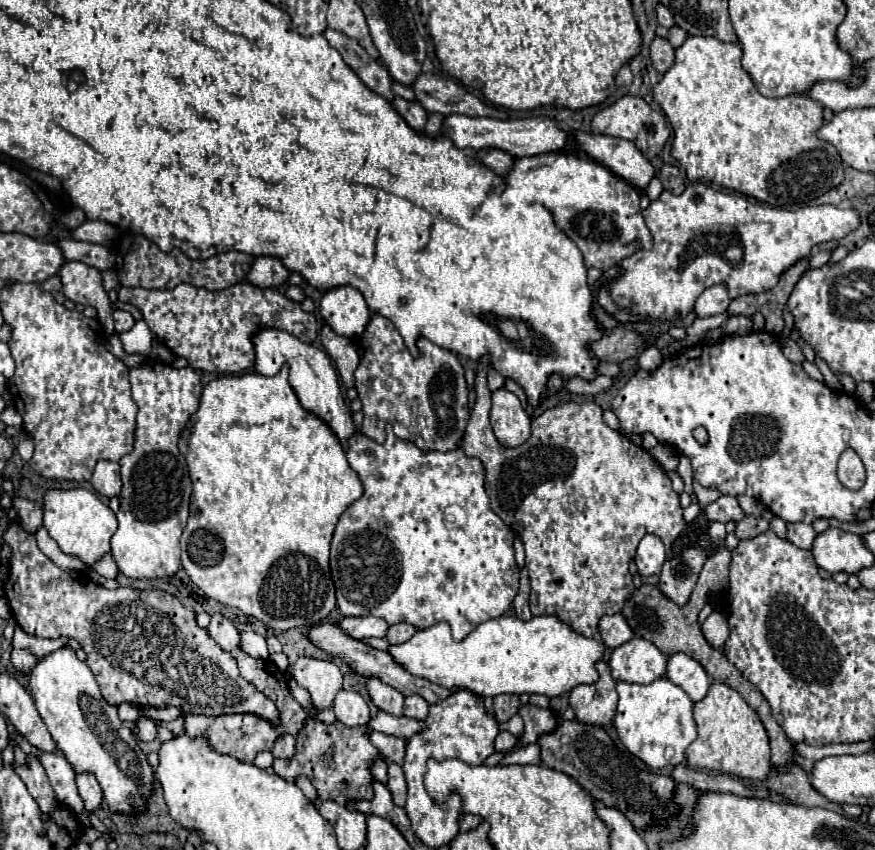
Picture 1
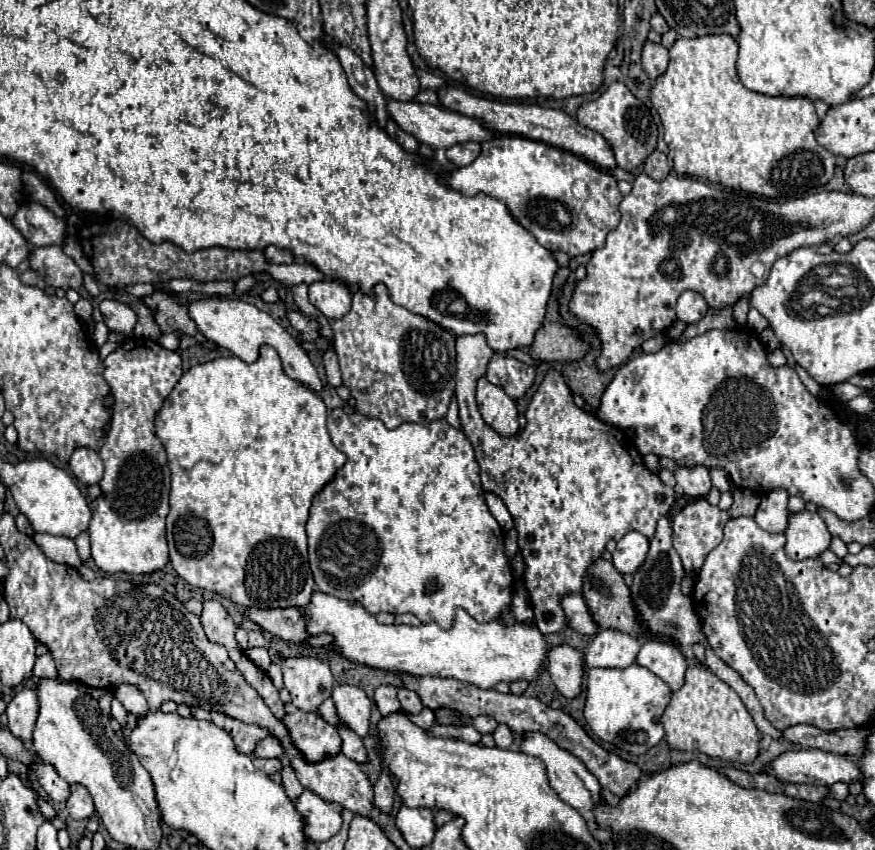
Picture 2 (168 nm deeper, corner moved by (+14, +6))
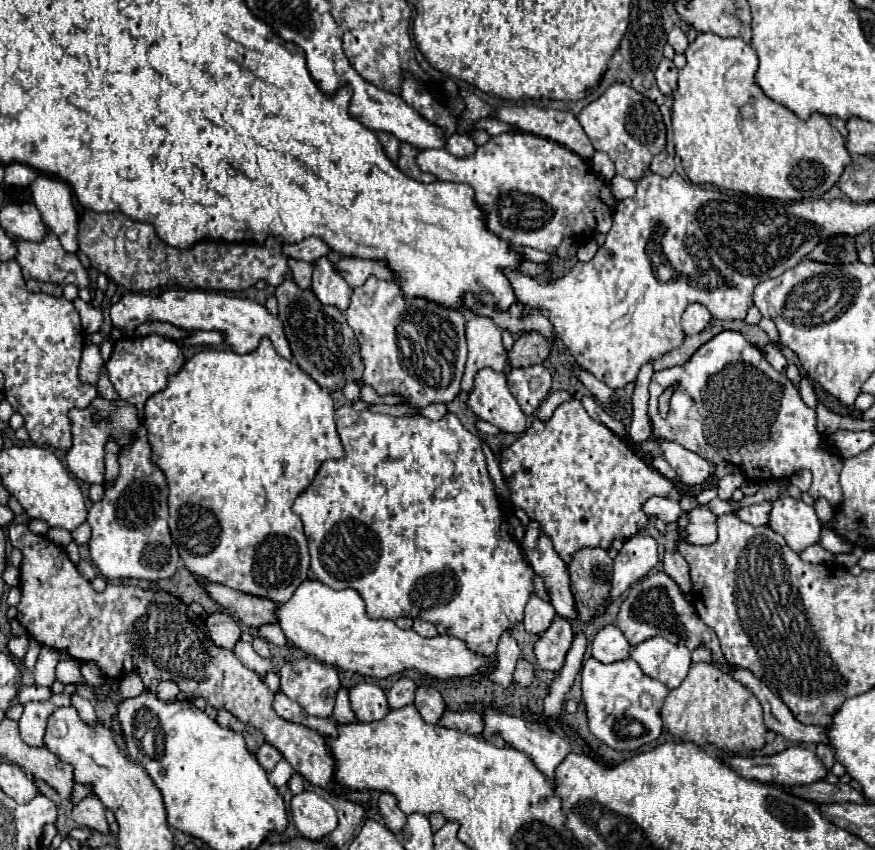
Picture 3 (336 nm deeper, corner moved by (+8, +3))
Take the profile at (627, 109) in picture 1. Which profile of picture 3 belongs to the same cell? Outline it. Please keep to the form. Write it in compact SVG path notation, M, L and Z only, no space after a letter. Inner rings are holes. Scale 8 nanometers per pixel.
M611 84L597 100L579 112L577 120L587 132L593 148L607 152L617 174L633 182L645 174L653 156L665 150L665 124L657 104L627 84Z

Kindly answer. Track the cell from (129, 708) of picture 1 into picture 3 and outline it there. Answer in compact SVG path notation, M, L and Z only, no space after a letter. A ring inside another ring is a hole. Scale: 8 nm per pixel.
M129 672L127 676L121 678L119 690L121 690L123 698L133 698L133 696L139 696L145 690L145 686L143 686L143 680L137 672Z

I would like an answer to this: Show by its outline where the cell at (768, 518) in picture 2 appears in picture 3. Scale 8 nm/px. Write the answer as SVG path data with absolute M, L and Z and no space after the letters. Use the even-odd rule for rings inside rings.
M765 502L765 504L743 506L743 508L739 508L735 514L737 514L743 522L747 522L747 524L765 526L765 524L767 524L767 518L769 518L769 510L771 510L771 504Z

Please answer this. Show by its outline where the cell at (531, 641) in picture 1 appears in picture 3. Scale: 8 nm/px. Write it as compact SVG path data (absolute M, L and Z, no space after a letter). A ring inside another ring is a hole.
M307 578L295 590L295 596L287 604L279 604L275 610L277 624L283 630L289 644L303 650L317 660L339 666L343 670L359 672L371 678L387 678L403 670L419 670L439 680L453 676L483 674L495 656L485 658L469 652L467 644L453 636L421 638L415 630L401 630L393 620L371 620L365 614L365 604L359 592L353 588L333 590L321 580Z

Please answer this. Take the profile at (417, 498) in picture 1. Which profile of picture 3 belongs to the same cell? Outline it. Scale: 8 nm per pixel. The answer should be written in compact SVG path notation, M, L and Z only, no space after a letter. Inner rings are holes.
M347 404L335 412L335 422L337 422L339 438L345 448L345 458L323 462L317 476L313 478L311 486L307 490L303 490L297 496L297 500L293 502L293 510L301 518L303 528L305 528L305 536L309 542L309 554L311 554L311 570L313 570L315 578L335 590L343 590L343 588L357 590L363 596L363 600L367 604L367 616L371 616L371 618L389 618L389 620L397 620L401 616L421 618L421 620L435 624L439 634L449 634L449 636L463 640L467 644L467 648L471 648L471 652L475 652L475 654L483 654L483 656L495 654L501 634L511 632L515 628L515 624L523 620L523 608L525 608L529 596L535 594L535 588L533 588L535 572L523 558L521 546L517 542L513 542L513 538L507 532L507 522L505 522L505 516L501 510L501 502L495 494L493 480L489 478L489 472L487 472L481 438L471 434L467 428L463 428L459 418L451 412L445 418L433 422L423 416L393 418L393 416L377 414L371 410L357 412L351 404Z

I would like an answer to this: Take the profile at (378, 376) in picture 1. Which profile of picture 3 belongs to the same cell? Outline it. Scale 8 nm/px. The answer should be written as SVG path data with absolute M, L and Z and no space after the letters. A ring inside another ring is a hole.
M369 276L363 286L353 290L345 318L361 346L361 358L365 364L363 384L373 386L379 394L399 394L409 402L409 406L415 408L425 408L435 402L449 404L459 394L459 382L467 360L465 314L461 310L453 310L423 298L405 298L397 282Z

